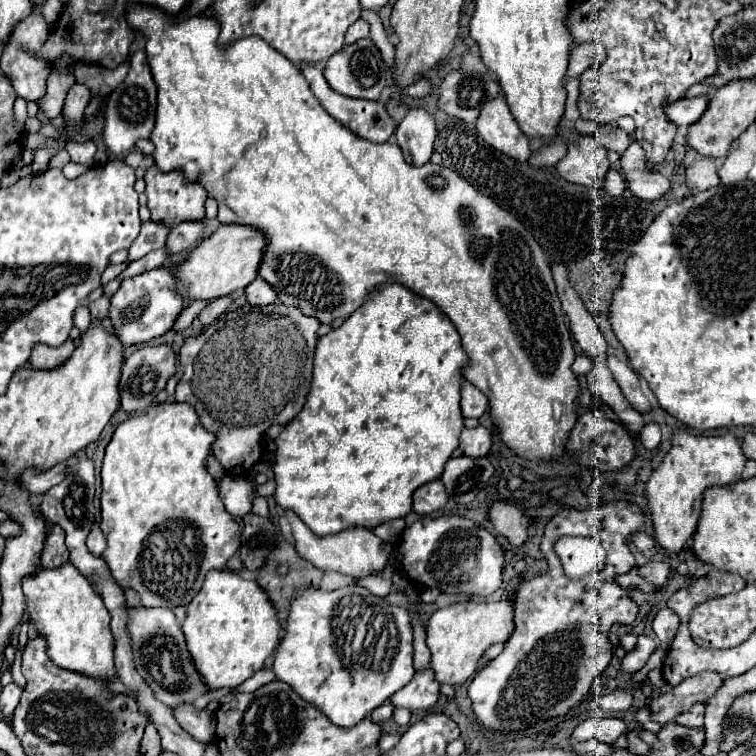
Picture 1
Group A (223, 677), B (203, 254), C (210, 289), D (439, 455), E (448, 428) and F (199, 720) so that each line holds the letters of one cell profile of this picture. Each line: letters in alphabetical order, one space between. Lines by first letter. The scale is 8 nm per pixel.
A
B C
D E
F

